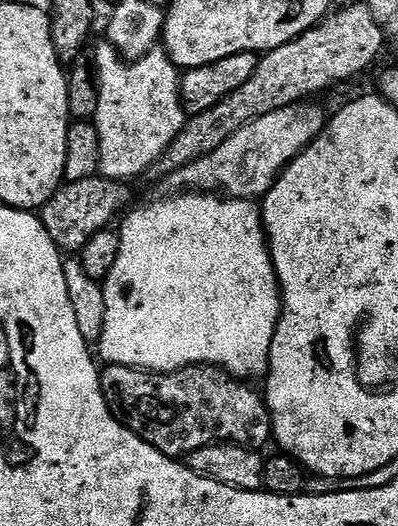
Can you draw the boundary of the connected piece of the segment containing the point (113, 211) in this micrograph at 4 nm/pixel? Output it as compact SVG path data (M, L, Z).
M104 177L66 182L58 187L57 192L40 208L41 224L47 229L47 233L51 233L51 241L55 241L55 245L60 247L62 252L80 252L81 247L87 245L91 237L95 237L95 233L106 230L112 224L109 222L113 218L116 220L126 210L124 207L129 199L129 187L128 182Z

